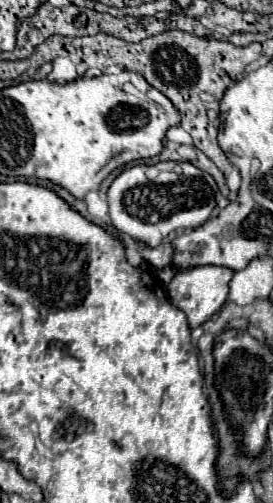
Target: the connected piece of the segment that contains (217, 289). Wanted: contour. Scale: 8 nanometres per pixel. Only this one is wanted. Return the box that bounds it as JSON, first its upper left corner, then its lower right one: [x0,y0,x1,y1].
[157,265,233,327]

